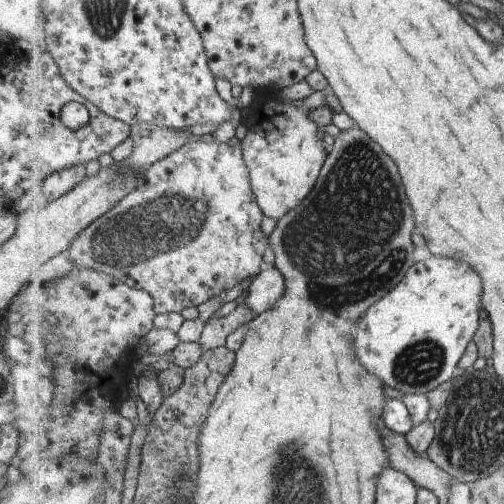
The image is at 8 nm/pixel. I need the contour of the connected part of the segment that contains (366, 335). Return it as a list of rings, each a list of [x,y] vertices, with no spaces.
[[[433,256],[415,263],[406,278],[388,292],[379,304],[374,304],[375,308],[371,308],[367,316],[363,316],[355,337],[357,356],[361,364],[378,376],[385,385],[400,390],[405,395],[427,395],[443,383],[453,382],[453,374],[479,330],[483,309],[481,298],[481,276],[467,261],[455,257]]]

